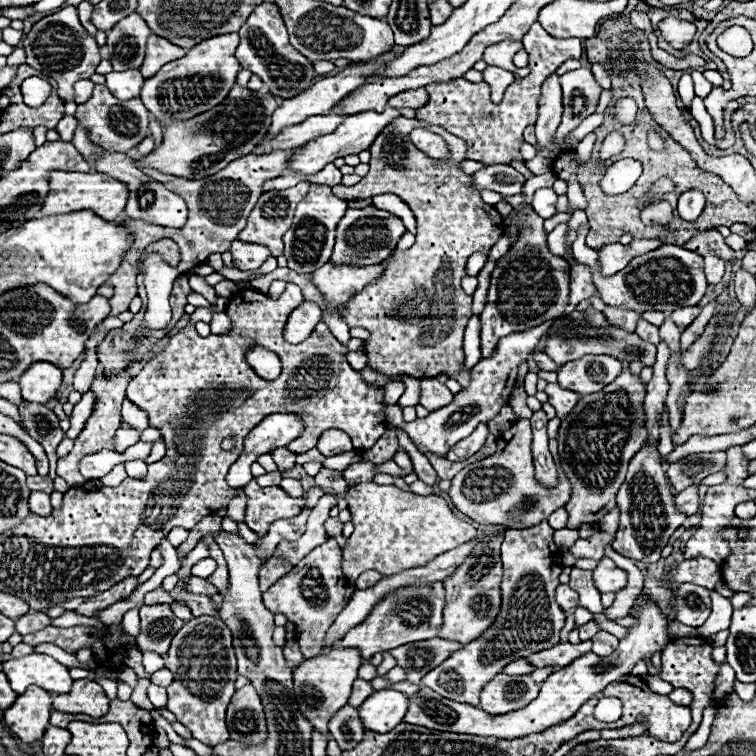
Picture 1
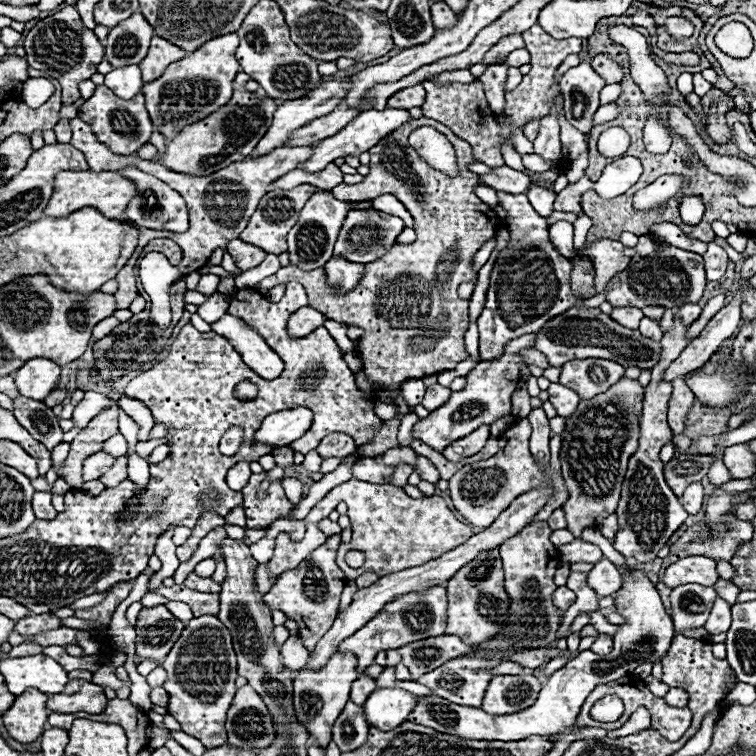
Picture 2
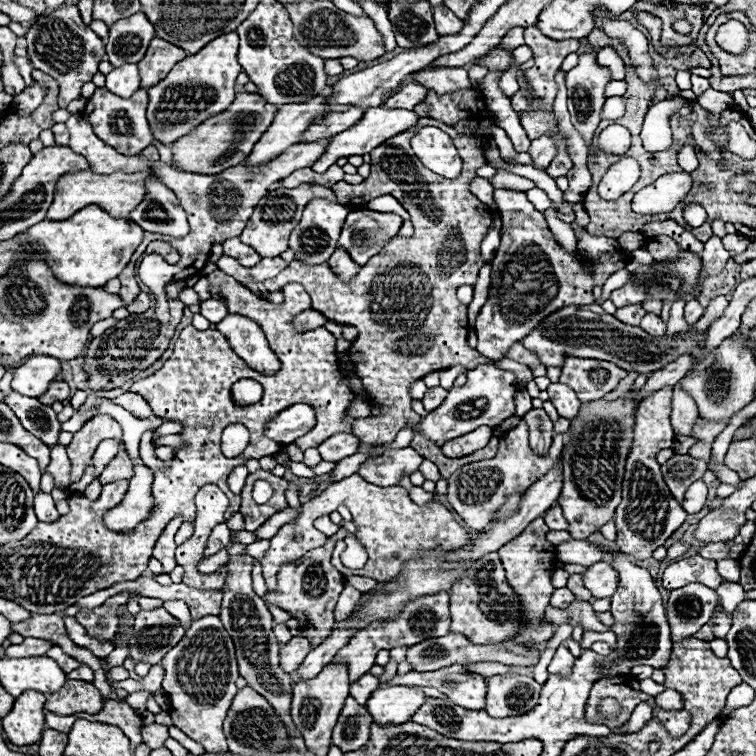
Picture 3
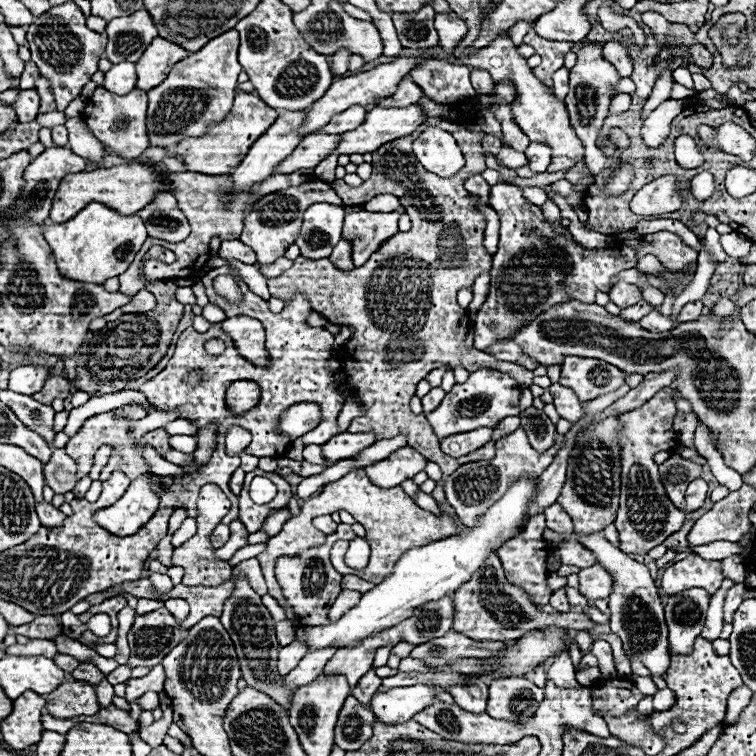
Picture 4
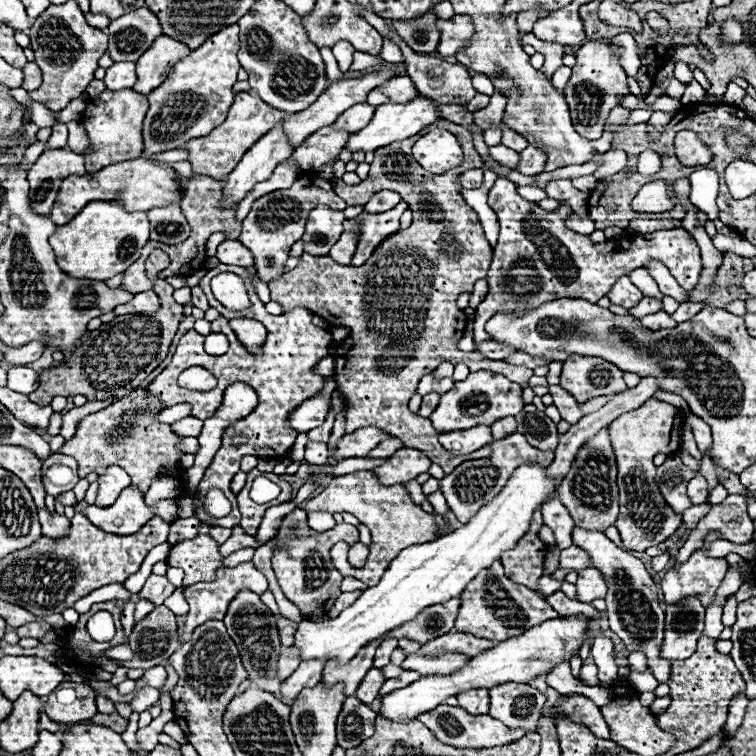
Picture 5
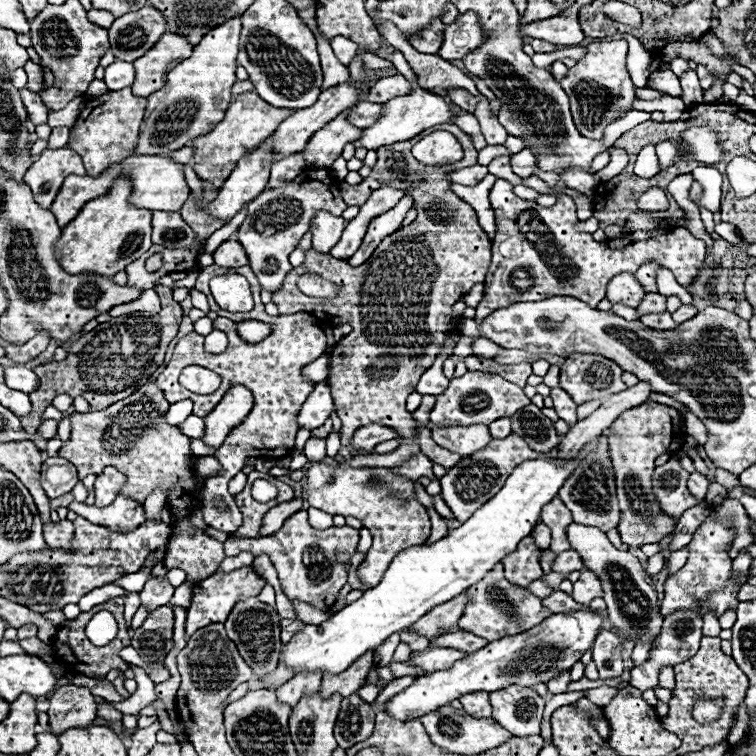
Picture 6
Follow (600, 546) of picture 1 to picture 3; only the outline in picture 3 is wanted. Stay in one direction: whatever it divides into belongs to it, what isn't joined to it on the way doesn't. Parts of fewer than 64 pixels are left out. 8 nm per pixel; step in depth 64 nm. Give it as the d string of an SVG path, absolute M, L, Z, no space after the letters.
M568 540L560 546L556 546L558 560L564 564L582 564L582 566L592 566L594 562L602 560L602 552L588 544L586 540Z

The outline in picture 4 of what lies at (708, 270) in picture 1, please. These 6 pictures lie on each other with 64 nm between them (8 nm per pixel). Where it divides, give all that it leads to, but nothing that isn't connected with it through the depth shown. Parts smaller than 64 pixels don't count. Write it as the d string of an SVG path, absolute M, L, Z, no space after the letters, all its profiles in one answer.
M708 228L706 232L706 252L716 264L722 264L726 260L726 252L720 246L720 234L714 228Z

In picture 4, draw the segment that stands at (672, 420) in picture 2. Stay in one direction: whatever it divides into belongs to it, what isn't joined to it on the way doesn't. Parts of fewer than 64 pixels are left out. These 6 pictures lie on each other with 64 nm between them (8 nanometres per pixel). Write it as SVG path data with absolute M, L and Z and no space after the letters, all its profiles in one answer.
M674 392L674 402L676 402L676 416L674 416L674 430L678 434L678 438L688 446L688 448L694 448L692 440L694 440L694 430L698 426L698 416L694 414L690 402Z

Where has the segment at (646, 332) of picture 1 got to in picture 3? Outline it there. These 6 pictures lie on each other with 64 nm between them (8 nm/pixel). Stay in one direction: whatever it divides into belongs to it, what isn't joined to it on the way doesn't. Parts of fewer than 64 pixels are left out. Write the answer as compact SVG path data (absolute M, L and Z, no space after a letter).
M646 314L640 322L640 328L648 334L652 334L654 338L660 338L664 332L666 332L666 324L662 322L660 316L654 316L654 314Z

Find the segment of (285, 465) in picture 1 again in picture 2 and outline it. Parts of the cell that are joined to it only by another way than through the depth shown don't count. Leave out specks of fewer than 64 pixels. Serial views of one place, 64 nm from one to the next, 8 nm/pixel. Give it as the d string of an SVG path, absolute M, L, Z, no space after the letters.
M282 446L282 448L274 448L272 450L272 456L276 458L276 464L280 468L290 468L294 464L294 452L288 448L288 446Z

